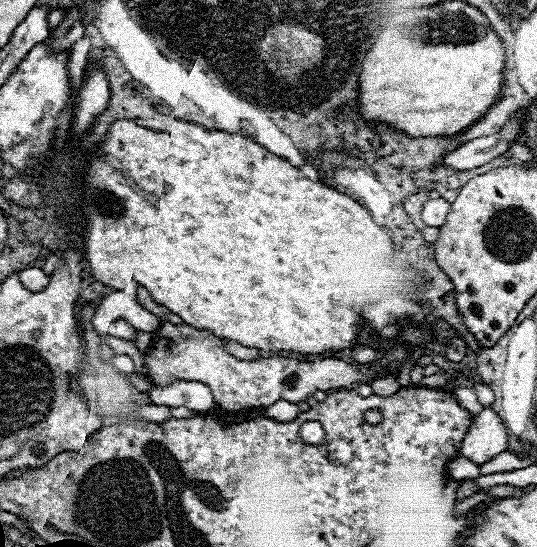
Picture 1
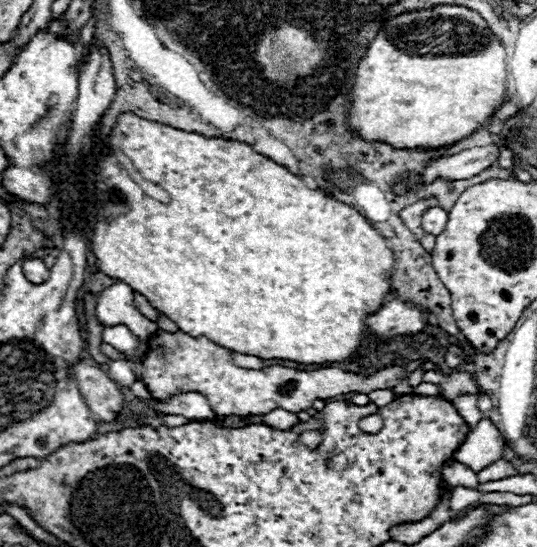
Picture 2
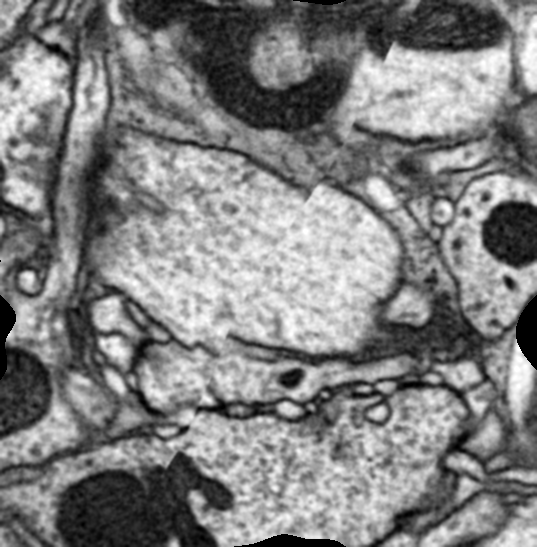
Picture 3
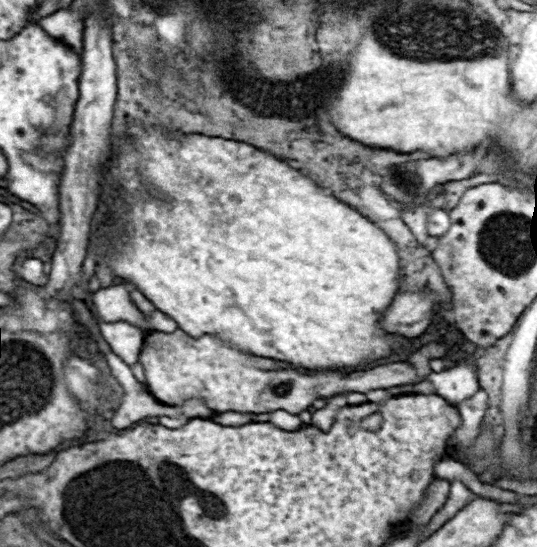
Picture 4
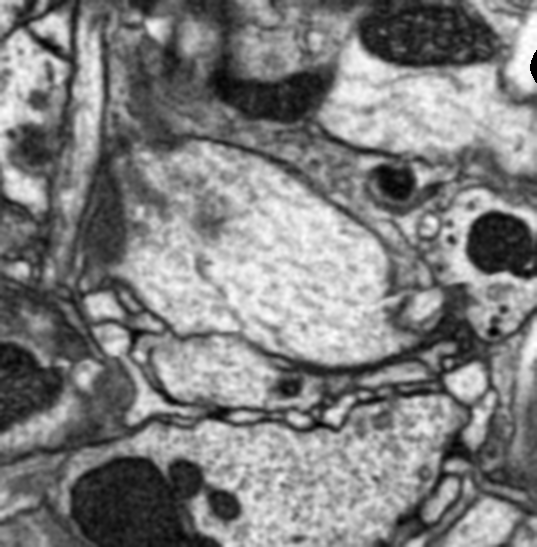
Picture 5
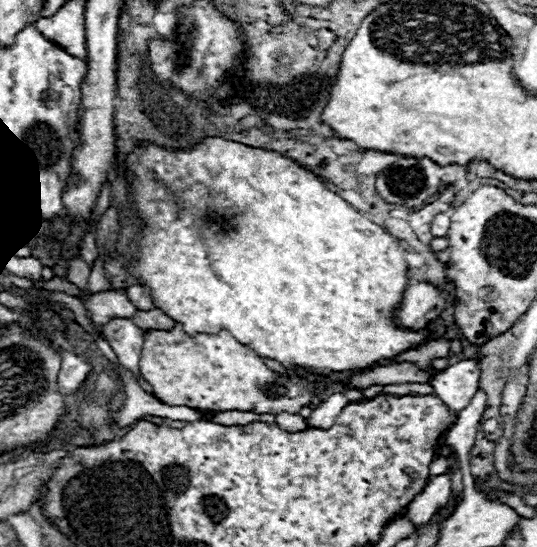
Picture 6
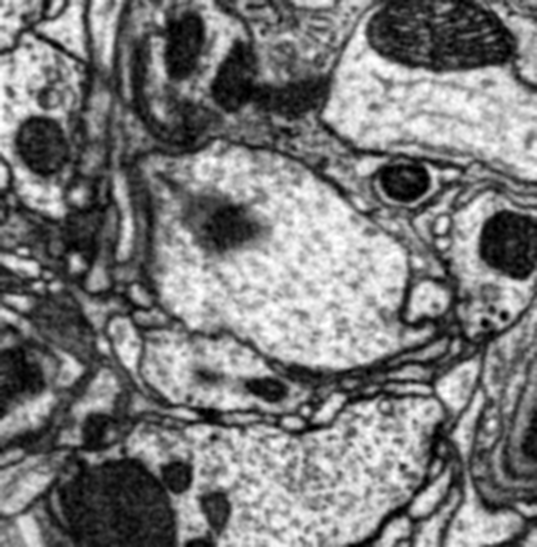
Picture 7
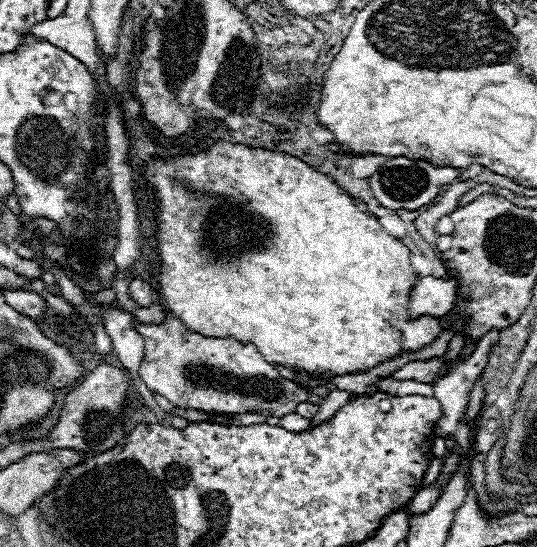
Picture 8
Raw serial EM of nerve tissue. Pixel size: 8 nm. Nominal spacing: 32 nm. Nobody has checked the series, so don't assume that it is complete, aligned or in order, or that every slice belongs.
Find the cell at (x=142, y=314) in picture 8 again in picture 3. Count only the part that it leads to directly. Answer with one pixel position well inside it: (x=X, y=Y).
(x=156, y=333)

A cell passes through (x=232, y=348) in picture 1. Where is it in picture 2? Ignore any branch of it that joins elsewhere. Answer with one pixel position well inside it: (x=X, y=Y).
(x=248, y=362)

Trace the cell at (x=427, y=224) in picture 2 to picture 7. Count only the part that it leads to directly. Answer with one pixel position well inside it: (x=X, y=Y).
(x=443, y=224)

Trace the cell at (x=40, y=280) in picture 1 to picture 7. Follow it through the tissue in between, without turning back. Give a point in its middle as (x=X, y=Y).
(x=21, y=267)

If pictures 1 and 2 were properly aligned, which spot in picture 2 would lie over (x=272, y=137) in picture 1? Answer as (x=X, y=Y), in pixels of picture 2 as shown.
(x=270, y=145)

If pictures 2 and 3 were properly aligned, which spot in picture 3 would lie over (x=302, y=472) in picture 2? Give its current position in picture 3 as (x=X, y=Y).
(x=308, y=462)

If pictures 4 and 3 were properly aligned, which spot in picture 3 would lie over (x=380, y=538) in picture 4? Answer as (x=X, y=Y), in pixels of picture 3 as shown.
(x=386, y=528)

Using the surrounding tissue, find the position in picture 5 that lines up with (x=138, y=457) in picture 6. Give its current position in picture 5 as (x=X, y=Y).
(x=149, y=455)

